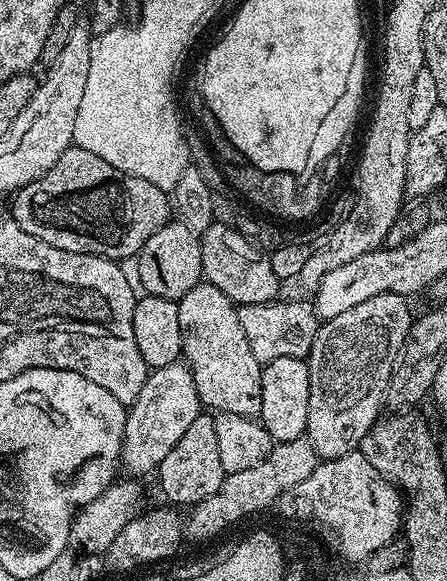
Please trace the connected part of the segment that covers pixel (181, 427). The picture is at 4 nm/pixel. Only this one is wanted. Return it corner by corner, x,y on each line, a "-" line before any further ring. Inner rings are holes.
177,363
161,369
151,370
142,383
142,391
138,391
138,399
127,406
128,418
122,439
120,464
125,474
133,478
143,478
143,473
159,470
162,459
170,455
174,443
182,439
183,433
190,428
190,423
202,411
200,396
194,387
192,372
187,364

